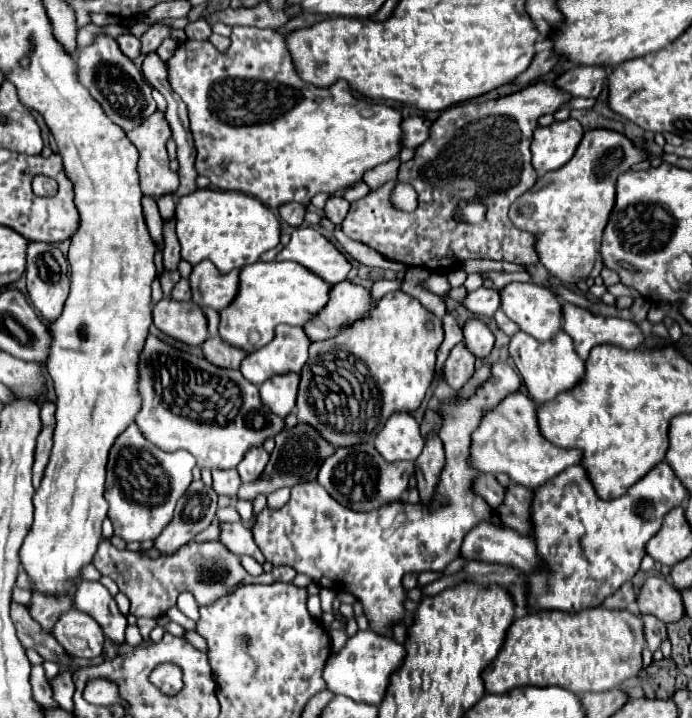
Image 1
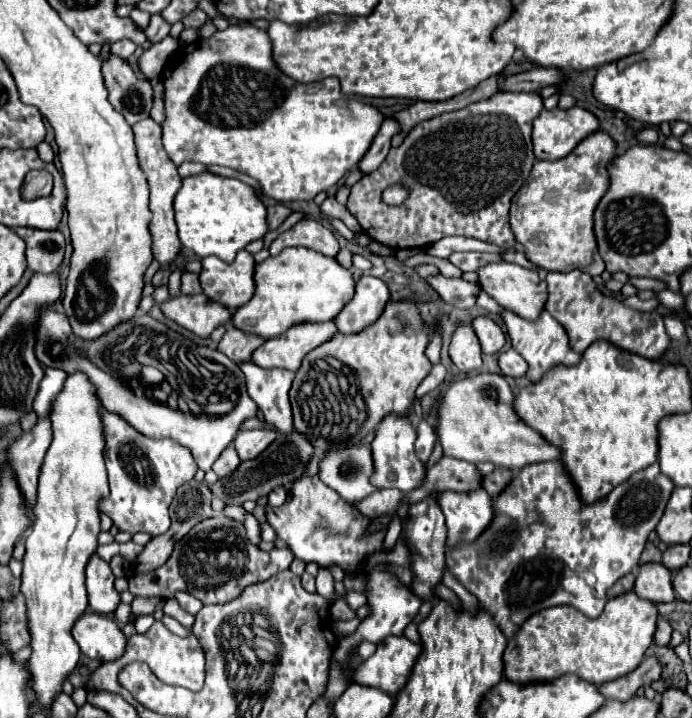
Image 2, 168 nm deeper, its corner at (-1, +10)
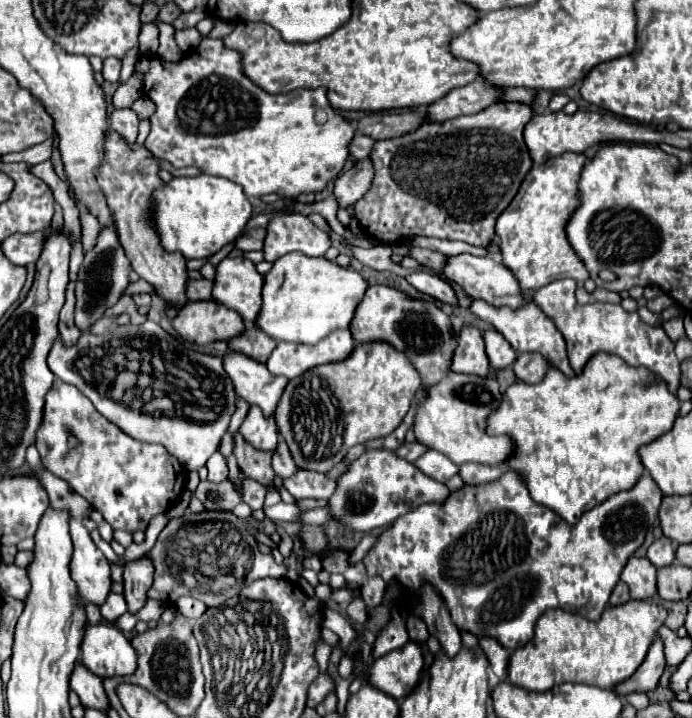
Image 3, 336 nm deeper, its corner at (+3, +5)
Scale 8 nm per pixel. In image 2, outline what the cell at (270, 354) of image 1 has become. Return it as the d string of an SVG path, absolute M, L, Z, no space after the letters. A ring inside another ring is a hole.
M320 323L320 325L296 325L282 333L280 337L268 339L262 347L258 347L252 355L252 361L264 369L290 369L298 371L302 359L322 343L330 341L338 333L336 325Z

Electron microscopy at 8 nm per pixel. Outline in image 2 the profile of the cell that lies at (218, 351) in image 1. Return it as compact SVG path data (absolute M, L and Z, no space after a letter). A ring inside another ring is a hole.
M228 325L222 341L218 343L218 351L222 351L228 359L232 359L236 363L242 363L242 361L248 361L252 357L252 353L256 351L256 347L260 347L264 341L266 339L262 339L260 335L244 333L244 331L236 329L234 325Z

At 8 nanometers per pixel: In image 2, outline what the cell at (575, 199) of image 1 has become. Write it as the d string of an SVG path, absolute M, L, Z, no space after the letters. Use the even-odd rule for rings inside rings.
M604 131L588 135L564 159L536 161L528 181L512 199L510 227L522 245L526 257L546 271L572 271L580 269L592 277L604 271L604 261L598 255L592 213L600 197L608 189L606 165L616 157L616 143Z

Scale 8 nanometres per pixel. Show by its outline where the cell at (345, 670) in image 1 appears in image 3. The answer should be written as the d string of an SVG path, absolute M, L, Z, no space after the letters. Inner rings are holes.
M408 642L400 650L392 650L390 654L376 658L376 662L370 666L368 684L388 692L394 700L400 700L408 696L418 684L422 666L424 660L420 646Z

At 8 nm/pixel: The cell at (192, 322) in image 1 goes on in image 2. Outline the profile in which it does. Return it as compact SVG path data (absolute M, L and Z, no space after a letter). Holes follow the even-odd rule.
M178 295L160 303L160 309L168 319L198 337L210 337L216 327L228 325L232 319L230 309L204 295Z

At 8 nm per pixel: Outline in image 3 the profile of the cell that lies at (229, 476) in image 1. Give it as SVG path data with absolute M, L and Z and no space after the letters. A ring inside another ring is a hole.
M216 452L208 460L206 468L208 468L208 480L210 482L222 482L224 478L228 478L228 464L226 464L226 458L220 452Z

